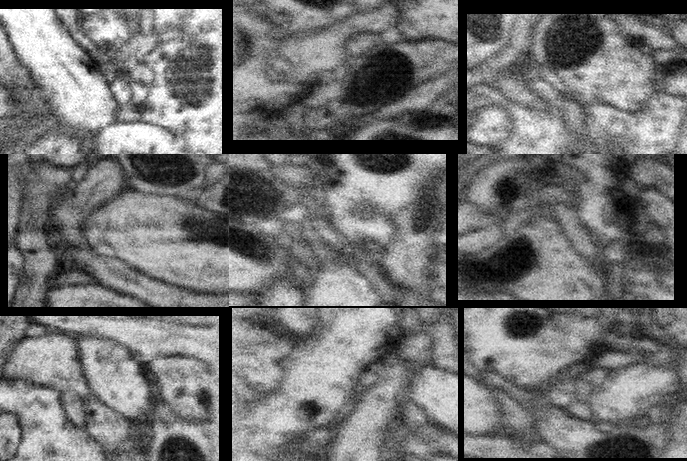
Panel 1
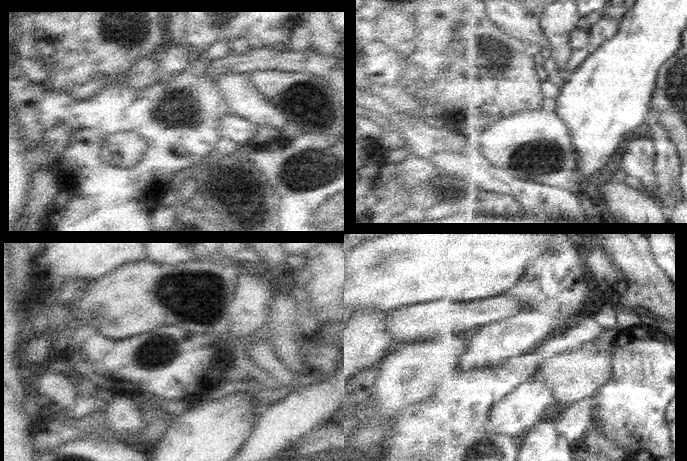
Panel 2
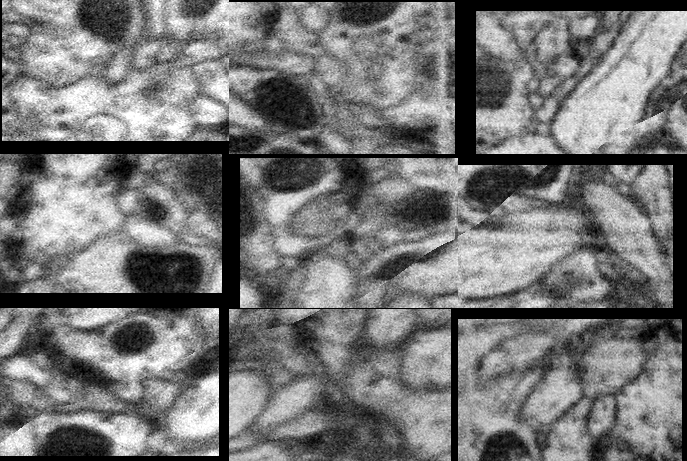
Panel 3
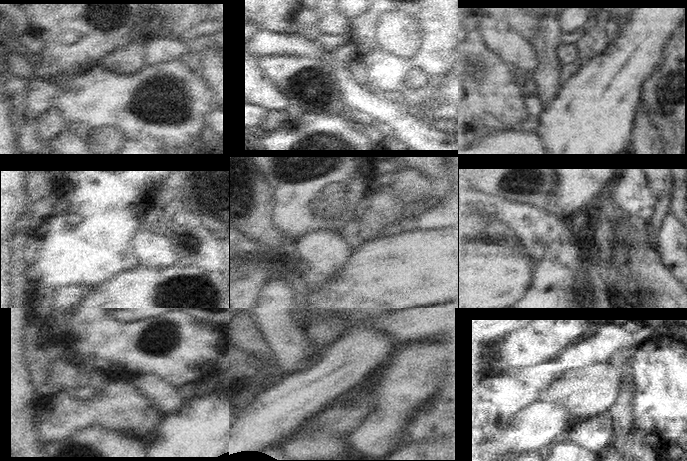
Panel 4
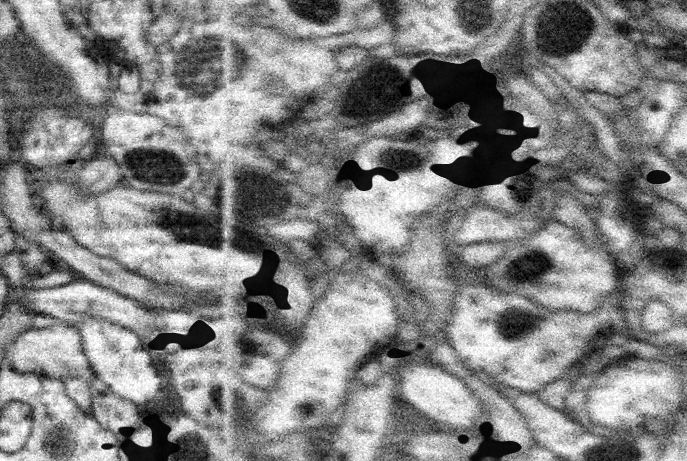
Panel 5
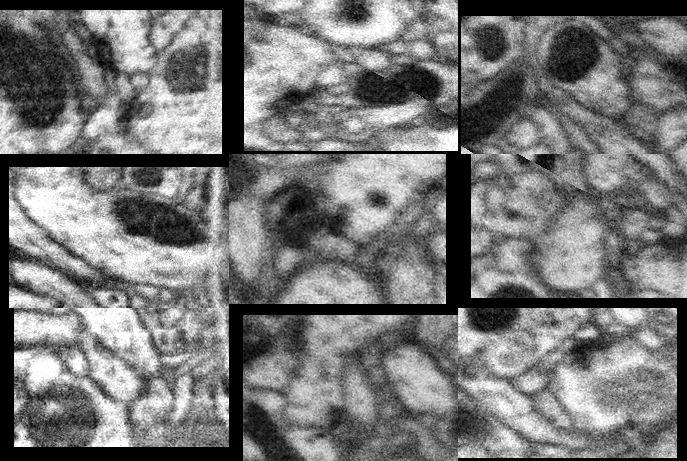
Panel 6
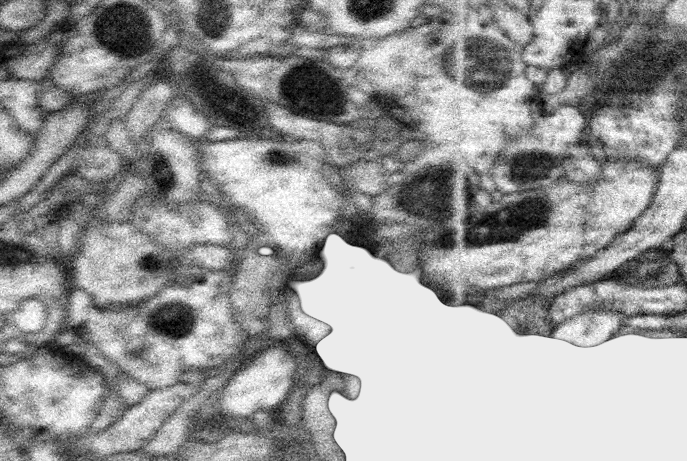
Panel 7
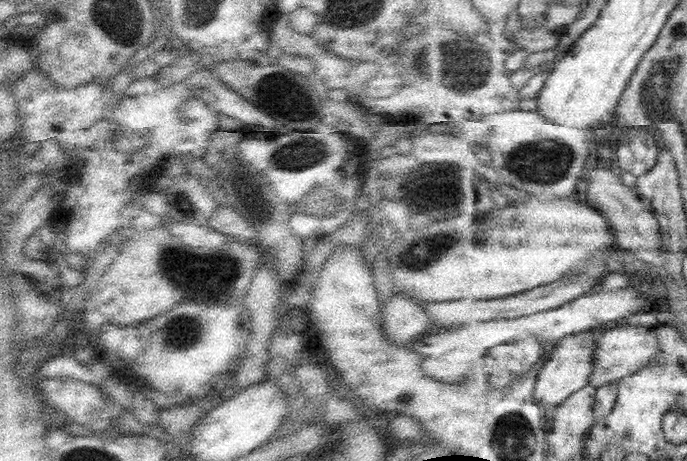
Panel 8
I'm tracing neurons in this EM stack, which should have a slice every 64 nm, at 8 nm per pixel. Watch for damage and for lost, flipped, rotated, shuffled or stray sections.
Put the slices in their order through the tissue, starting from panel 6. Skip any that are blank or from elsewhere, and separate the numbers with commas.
6, 7, 5, 1, 8, 3, 2, 4

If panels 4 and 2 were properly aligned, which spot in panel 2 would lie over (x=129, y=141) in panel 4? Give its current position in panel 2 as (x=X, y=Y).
(x=145, y=149)

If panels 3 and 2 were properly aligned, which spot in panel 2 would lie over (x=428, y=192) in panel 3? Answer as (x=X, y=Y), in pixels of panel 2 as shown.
(x=445, y=172)

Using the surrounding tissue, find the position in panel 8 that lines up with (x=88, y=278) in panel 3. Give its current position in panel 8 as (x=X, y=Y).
(x=128, y=282)

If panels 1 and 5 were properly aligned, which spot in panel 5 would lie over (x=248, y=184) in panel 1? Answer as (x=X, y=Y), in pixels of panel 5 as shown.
(x=260, y=186)

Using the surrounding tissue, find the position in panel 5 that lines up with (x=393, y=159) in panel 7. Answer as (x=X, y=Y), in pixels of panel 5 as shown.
(x=293, y=159)

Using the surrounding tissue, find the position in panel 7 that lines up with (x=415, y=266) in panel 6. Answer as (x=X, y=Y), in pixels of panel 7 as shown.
(x=250, y=280)

